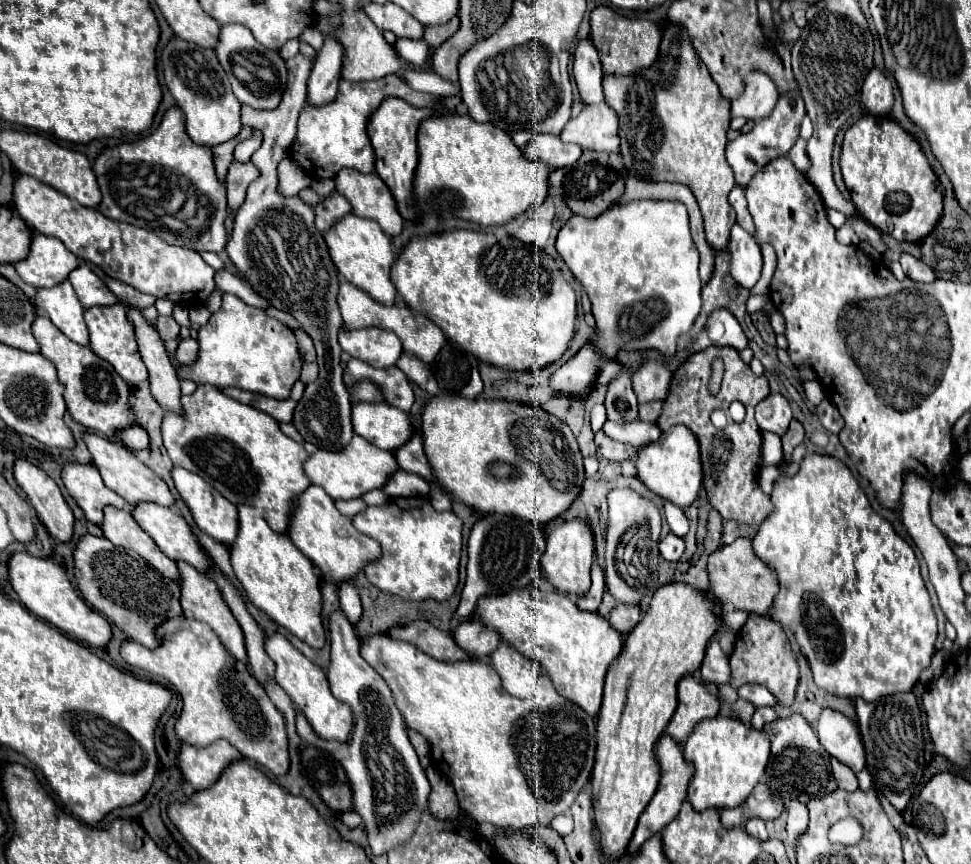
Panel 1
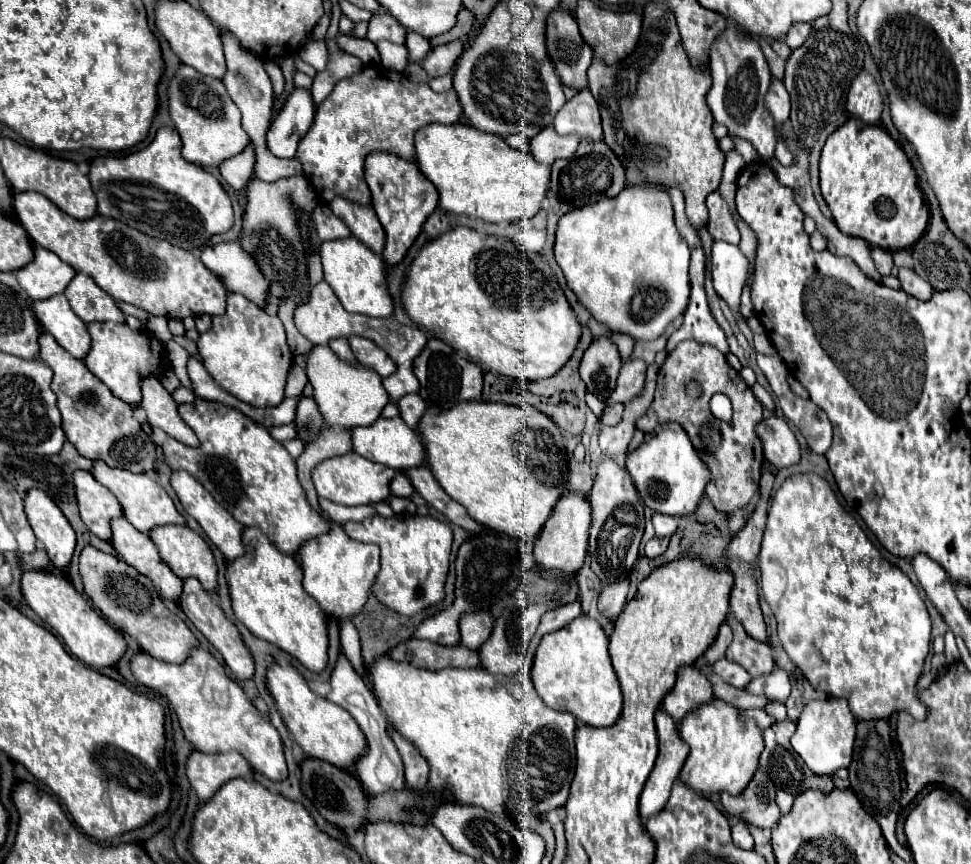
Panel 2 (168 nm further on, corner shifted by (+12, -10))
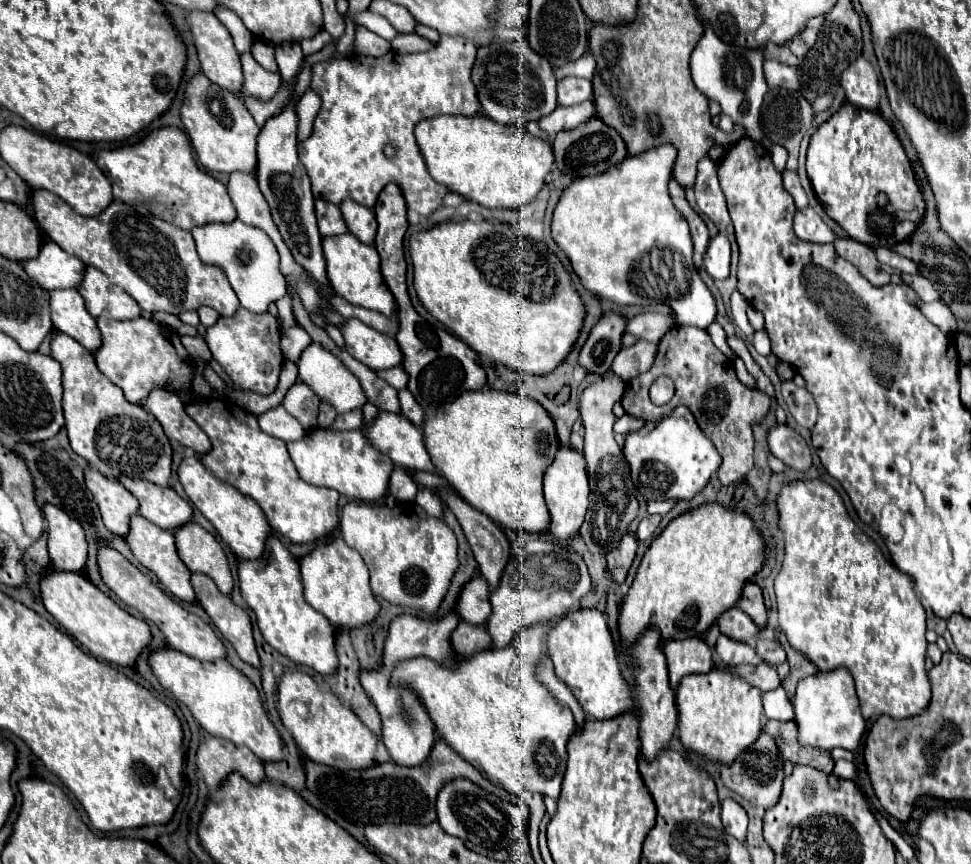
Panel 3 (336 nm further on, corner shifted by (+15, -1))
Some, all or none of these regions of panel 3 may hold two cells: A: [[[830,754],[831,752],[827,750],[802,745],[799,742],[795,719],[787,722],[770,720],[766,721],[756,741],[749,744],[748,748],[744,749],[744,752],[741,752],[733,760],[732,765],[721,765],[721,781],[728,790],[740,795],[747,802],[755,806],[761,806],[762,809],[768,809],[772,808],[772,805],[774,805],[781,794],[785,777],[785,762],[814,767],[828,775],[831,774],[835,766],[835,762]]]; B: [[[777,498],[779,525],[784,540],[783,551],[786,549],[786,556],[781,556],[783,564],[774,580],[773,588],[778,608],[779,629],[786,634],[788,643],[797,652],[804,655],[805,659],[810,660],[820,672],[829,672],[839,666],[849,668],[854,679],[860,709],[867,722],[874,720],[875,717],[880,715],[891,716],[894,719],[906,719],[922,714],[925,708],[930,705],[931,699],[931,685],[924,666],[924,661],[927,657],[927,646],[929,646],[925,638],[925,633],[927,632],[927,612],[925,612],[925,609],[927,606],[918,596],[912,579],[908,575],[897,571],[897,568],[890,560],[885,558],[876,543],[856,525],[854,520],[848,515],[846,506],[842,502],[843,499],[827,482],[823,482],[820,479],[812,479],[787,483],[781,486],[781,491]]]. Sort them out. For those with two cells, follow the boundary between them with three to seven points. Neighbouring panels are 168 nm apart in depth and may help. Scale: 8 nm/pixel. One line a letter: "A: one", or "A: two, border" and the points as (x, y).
A: two, border (763, 730), (768, 731), (776, 738), (775, 741), (785, 761)
B: one

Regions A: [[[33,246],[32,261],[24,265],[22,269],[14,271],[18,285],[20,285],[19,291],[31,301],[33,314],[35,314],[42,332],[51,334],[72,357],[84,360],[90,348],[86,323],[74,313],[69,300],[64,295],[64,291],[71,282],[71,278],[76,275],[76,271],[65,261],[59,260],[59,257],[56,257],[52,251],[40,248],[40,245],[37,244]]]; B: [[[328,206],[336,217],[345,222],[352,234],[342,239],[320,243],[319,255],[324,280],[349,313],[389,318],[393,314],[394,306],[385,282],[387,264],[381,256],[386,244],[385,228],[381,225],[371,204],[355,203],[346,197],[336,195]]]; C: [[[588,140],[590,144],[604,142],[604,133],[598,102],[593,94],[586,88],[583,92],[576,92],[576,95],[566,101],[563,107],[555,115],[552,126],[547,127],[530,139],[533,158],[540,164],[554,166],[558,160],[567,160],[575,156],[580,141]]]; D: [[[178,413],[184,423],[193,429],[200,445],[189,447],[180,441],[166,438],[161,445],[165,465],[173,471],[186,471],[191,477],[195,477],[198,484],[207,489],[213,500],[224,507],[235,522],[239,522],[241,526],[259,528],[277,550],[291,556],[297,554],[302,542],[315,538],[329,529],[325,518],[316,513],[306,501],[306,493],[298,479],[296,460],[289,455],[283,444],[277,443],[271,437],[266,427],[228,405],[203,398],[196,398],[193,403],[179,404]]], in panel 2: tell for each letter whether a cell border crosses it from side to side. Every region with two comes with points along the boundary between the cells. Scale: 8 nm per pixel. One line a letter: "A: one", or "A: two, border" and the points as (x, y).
A: two, border (63, 294), (53, 294), (47, 298), (36, 299), (31, 302)
B: two, border (351, 234), (362, 240), (380, 255)
C: two, border (552, 126), (558, 135), (575, 135), (579, 141)
D: one

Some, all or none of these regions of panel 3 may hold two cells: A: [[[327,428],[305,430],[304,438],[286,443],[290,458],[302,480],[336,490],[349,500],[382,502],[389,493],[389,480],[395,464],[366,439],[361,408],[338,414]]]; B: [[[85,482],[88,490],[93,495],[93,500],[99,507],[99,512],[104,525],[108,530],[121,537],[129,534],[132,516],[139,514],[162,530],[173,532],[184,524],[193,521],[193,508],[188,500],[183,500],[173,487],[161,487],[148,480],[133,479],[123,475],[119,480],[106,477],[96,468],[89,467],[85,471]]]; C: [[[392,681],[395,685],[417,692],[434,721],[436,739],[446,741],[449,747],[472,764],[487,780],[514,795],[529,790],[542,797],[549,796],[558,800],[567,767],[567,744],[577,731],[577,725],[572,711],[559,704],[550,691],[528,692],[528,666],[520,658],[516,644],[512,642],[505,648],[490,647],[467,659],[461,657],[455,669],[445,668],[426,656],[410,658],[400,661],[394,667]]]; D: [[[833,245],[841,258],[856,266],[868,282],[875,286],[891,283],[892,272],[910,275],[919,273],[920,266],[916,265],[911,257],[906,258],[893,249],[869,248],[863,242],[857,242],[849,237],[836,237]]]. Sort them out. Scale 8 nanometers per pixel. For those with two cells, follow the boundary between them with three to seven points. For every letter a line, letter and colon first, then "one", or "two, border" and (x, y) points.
A: two, border (328, 428), (331, 430), (360, 429)
B: two, border (118, 481), (137, 500), (139, 513)
C: one
D: two, border (875, 249), (876, 258), (892, 271)

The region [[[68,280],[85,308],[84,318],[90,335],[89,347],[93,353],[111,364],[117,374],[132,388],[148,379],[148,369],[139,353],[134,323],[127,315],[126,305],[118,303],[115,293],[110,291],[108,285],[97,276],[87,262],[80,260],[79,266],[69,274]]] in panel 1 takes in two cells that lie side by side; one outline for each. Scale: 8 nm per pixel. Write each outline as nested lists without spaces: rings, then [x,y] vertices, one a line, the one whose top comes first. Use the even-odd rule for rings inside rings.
[[[80,260],[79,266],[69,274],[68,280],[85,310],[118,303],[115,293],[110,291],[108,285],[97,276],[87,262]]]
[[[115,303],[115,305],[91,307],[85,310],[84,318],[90,335],[89,347],[95,355],[111,364],[117,374],[132,388],[149,378],[147,366],[139,353],[134,323],[127,315],[126,305]]]

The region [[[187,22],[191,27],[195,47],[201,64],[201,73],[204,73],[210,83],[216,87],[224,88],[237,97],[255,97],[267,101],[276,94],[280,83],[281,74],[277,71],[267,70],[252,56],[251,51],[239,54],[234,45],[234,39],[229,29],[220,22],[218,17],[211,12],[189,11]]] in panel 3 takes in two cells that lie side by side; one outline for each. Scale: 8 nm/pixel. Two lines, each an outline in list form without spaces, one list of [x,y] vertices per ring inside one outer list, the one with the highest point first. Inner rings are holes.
[[[189,11],[187,22],[191,27],[195,41],[201,73],[208,77],[210,83],[216,84],[216,87],[224,88],[225,91],[239,97],[244,85],[241,54],[235,48],[234,39],[232,39],[229,29],[211,12]]]
[[[251,51],[242,53],[240,59],[244,75],[240,96],[255,97],[262,101],[267,101],[274,96],[281,83],[281,74],[278,70],[270,71],[261,66],[252,56]]]

